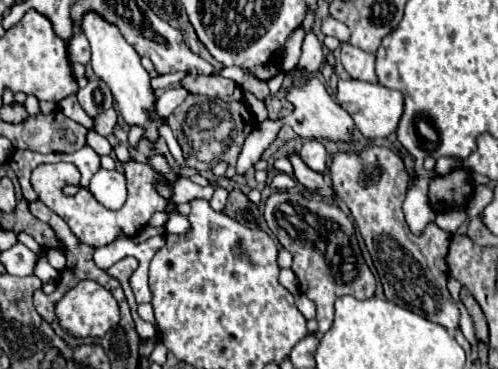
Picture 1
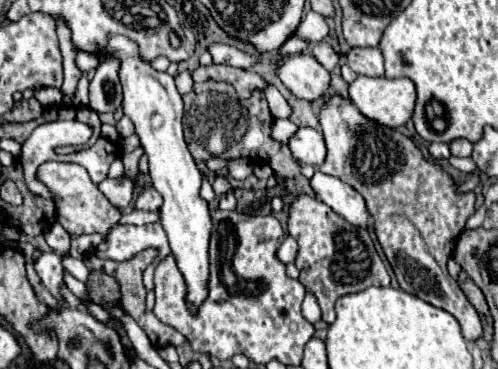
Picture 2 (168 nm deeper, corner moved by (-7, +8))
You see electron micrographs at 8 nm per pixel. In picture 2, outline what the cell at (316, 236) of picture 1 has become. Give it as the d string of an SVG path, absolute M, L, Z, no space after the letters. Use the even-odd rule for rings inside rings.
M300 196L290 208L288 232L296 238L300 250L296 256L296 268L300 270L298 280L308 292L312 292L322 310L322 320L332 324L336 320L334 304L340 296L366 290L370 286L390 286L388 270L378 256L372 238L364 228L356 228L346 220L340 220L324 202Z

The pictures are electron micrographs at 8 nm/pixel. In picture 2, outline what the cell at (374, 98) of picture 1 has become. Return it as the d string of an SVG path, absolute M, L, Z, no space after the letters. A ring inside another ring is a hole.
M358 76L350 84L350 100L370 120L376 120L378 124L384 124L388 128L400 128L400 126L404 126L412 118L414 102L416 102L416 86L414 86L414 82L410 78L388 80L388 78Z

